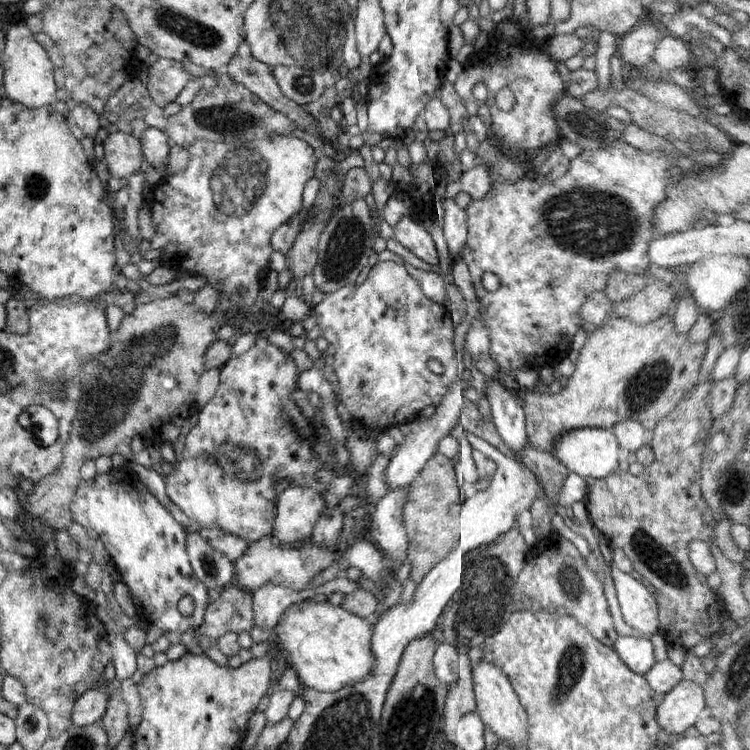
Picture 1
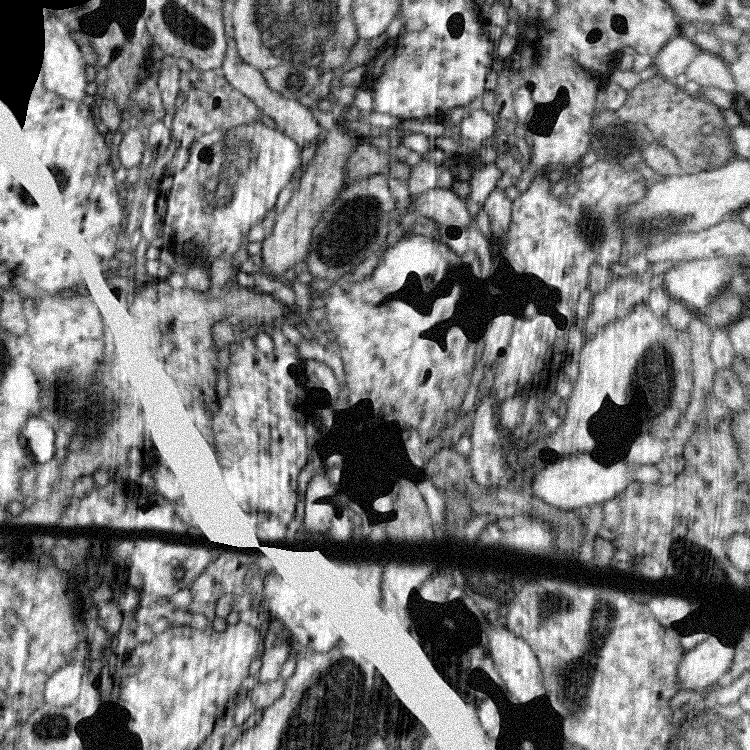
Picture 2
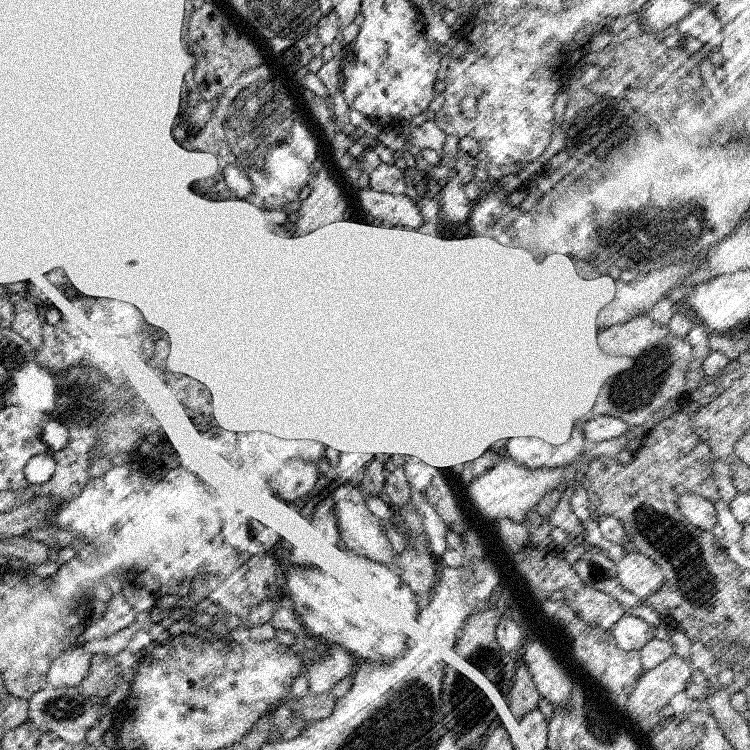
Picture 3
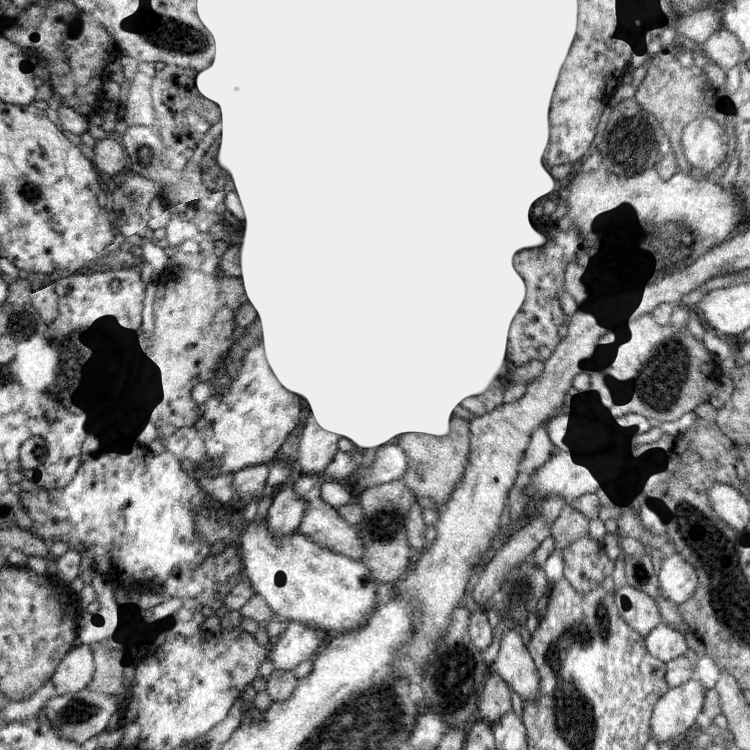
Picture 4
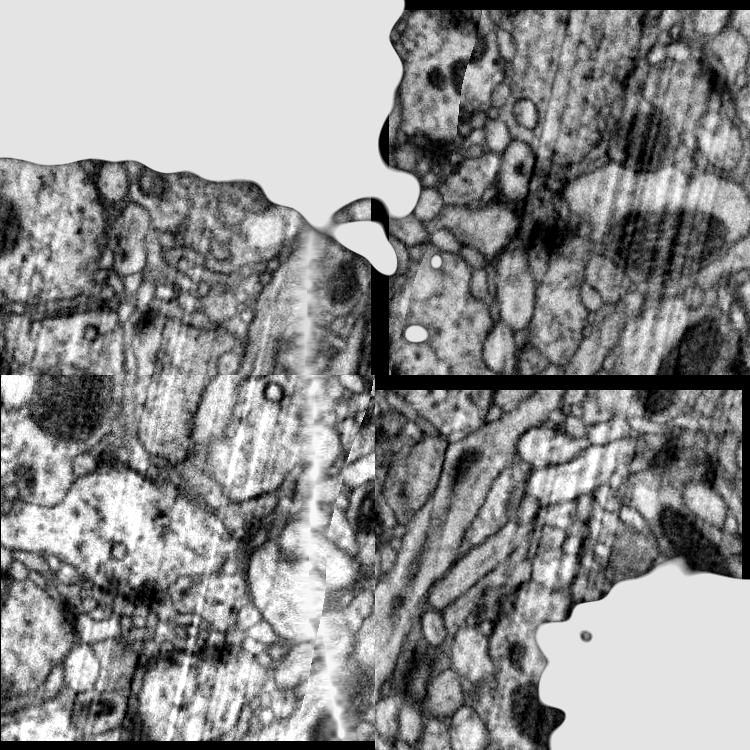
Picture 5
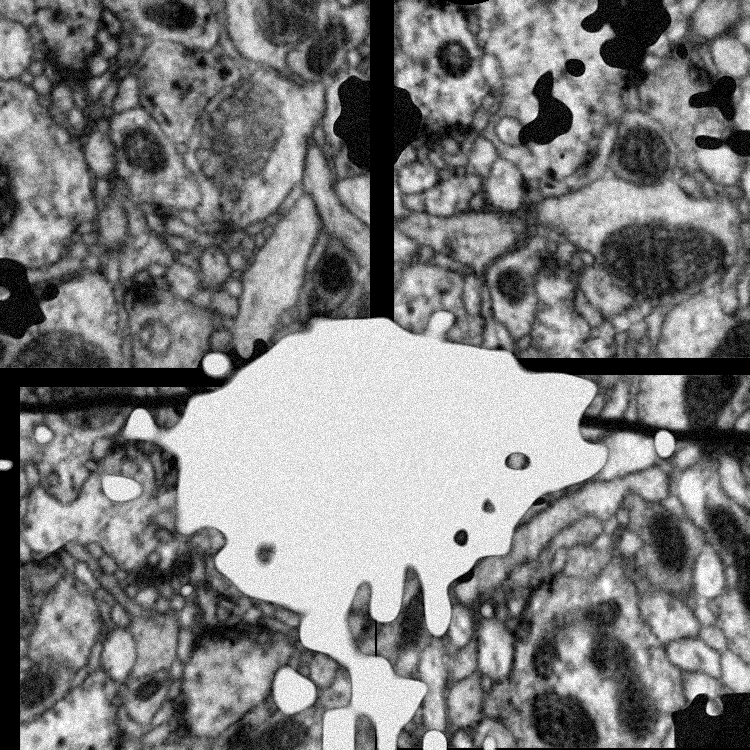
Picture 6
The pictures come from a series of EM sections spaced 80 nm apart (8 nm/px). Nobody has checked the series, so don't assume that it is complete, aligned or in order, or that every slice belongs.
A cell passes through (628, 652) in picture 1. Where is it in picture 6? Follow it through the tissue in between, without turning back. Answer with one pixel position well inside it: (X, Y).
(696, 655)

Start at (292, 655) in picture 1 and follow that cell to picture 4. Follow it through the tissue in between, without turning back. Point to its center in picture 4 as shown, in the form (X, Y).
(300, 581)

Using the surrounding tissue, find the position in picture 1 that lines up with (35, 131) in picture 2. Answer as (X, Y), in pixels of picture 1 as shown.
(8, 136)

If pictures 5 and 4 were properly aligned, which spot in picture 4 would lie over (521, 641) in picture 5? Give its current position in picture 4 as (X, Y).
(557, 640)

